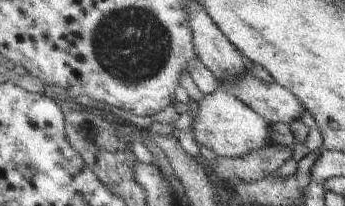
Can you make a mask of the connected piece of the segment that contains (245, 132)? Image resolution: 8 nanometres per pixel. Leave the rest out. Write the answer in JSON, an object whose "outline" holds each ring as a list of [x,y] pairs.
{"outline":[[[217,88],[213,93],[204,94],[198,102],[198,110],[192,117],[192,122],[193,137],[197,140],[197,143],[210,149],[217,156],[244,156],[250,150],[256,150],[270,144],[270,124],[268,120],[224,89]]]}

